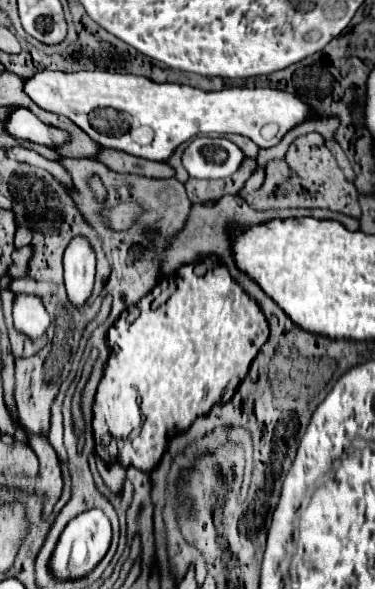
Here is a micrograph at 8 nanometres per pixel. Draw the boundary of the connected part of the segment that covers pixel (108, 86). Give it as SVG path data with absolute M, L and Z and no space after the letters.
M37 71L33 77L25 79L23 81L23 91L31 97L33 103L37 103L41 109L45 111L51 111L51 113L57 113L57 115L63 115L63 117L69 117L75 125L79 125L91 139L95 139L99 145L107 147L107 149L119 149L119 151L125 151L125 153L131 153L131 155L137 155L137 157L145 157L145 159L151 159L151 161L167 161L171 157L171 151L175 151L177 145L189 141L191 137L199 135L199 133L205 133L205 135L227 135L227 133L237 133L237 135L245 135L249 137L257 147L261 149L267 149L267 147L275 147L283 135L293 129L295 125L303 123L305 119L309 119L313 115L313 111L309 109L309 105L305 105L301 99L297 99L295 95L291 93L285 93L285 91L277 91L277 89L247 89L247 87L233 87L233 89L223 89L223 91L201 91L201 89L195 89L195 87L187 87L187 85L177 85L177 83L153 83L145 77L135 77L135 75L121 75L121 73L107 73L107 71L77 71L77 73L61 73L61 71Z

